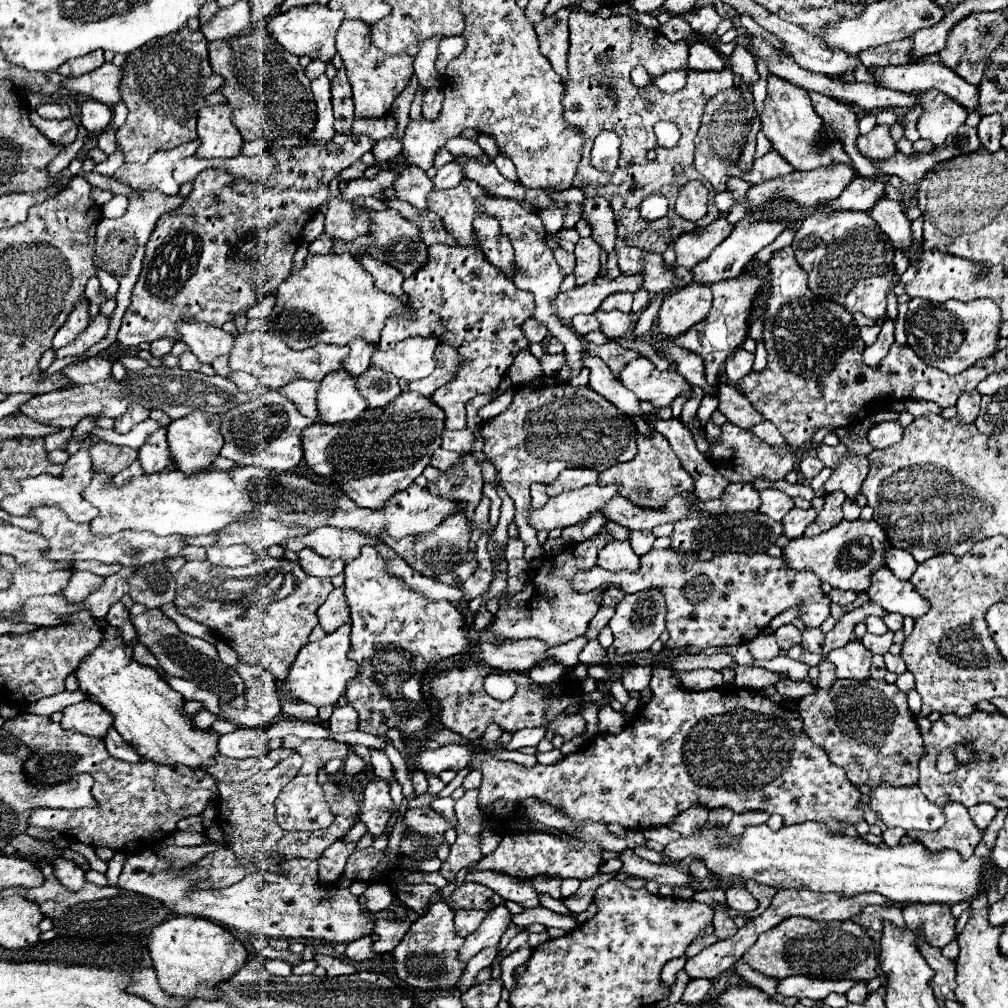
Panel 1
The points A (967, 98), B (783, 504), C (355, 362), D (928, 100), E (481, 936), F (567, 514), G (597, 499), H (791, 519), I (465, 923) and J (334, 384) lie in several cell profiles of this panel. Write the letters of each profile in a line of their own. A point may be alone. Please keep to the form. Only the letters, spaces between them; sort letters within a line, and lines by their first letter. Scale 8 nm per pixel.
A
B
C
D
E
F G
H
I
J

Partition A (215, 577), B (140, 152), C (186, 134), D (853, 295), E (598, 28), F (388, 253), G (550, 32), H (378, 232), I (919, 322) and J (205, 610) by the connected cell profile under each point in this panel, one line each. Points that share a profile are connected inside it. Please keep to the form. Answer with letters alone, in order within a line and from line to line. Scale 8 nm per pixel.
A J
B C
D
E
F H
G
I

